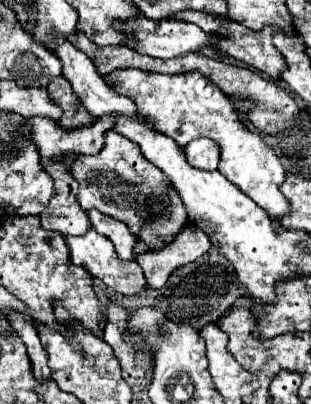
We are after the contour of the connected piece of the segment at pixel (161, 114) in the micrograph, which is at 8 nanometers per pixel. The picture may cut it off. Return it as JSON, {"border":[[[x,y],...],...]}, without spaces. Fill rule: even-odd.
{"border":[[[120,70],[110,74],[110,78],[114,78],[110,86],[118,94],[128,96],[138,106],[138,114],[150,120],[158,132],[174,138],[178,146],[184,148],[190,140],[200,136],[212,138],[220,146],[218,170],[270,214],[274,228],[280,228],[280,218],[290,214],[290,202],[280,192],[280,186],[286,180],[286,170],[282,168],[276,152],[264,142],[264,138],[250,132],[238,120],[240,116],[234,104],[226,94],[222,94],[222,90],[218,90],[218,86],[214,86],[206,76],[198,72],[168,76],[142,70]]]}

